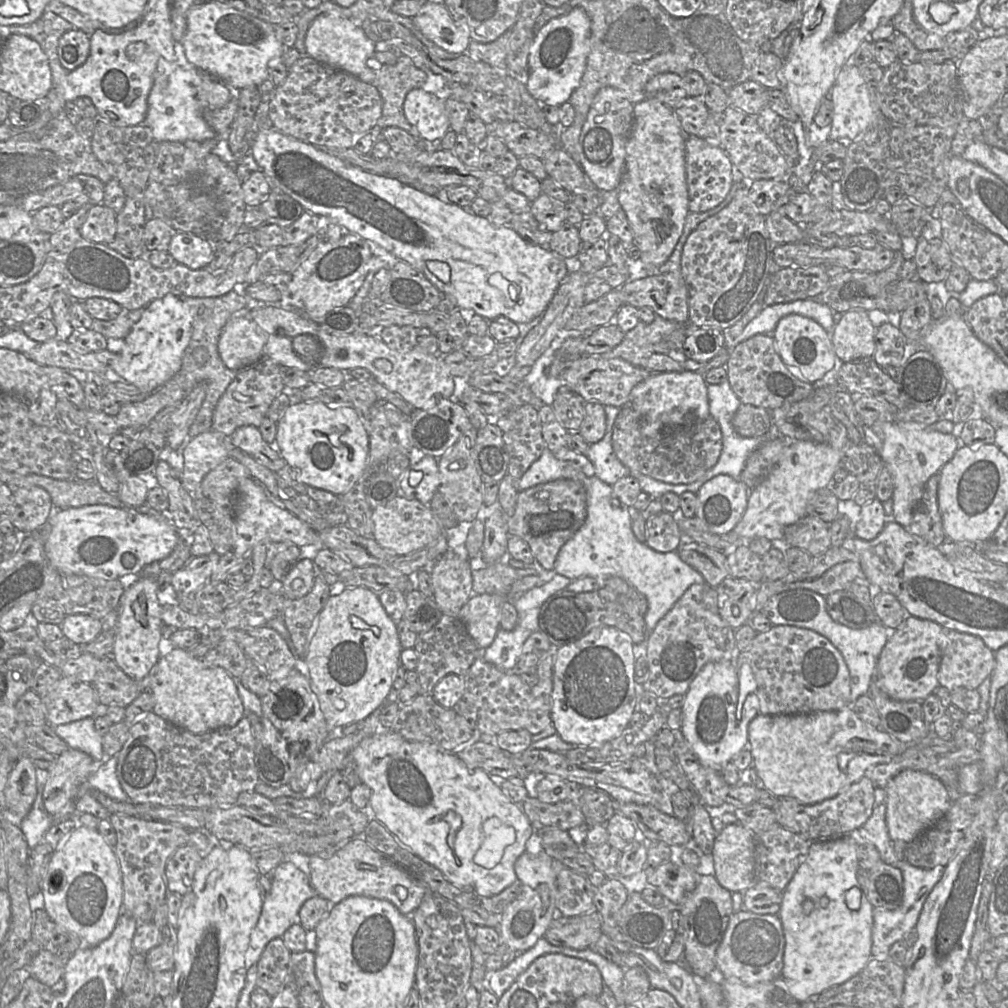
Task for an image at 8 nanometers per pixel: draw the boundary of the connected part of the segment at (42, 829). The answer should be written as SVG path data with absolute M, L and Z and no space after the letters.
M36 768L36 786L37 786L37 796L33 803L32 809L28 813L28 815L21 821L21 830L24 833L24 837L26 839L27 845L29 847L29 856L30 851L32 851L45 837L45 834L49 830L49 828L56 822L51 816L49 816L43 806L43 790L48 778L48 771L40 768Z

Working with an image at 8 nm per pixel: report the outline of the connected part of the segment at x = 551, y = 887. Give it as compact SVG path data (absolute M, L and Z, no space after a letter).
M543 849L538 855L524 852L514 864L517 881L521 884L521 894L506 908L500 918L497 928L500 944L507 945L517 952L524 952L548 930L552 921L561 916L556 912L558 872L564 868L551 858Z

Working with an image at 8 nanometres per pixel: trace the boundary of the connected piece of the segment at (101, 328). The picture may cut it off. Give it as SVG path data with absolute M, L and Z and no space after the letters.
M122 309L120 314L113 320L94 320L91 329L106 337L109 341L107 349L111 353L119 355L120 350L122 350L122 341L140 320L144 309Z

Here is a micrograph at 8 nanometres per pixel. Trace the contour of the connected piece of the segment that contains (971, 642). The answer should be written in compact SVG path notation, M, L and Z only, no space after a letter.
M945 628L942 637L940 668L937 675L939 685L949 691L958 687L978 690L981 683L991 677L995 666L995 652L987 647L981 638Z

